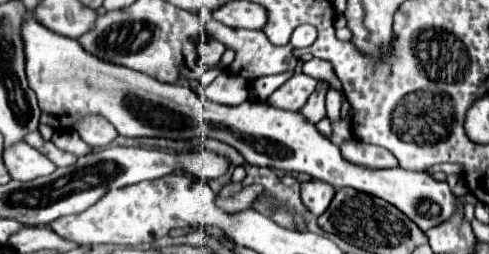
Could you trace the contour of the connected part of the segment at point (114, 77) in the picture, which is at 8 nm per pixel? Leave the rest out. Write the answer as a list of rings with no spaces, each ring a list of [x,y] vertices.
[[[28,18],[22,26],[22,40],[24,40],[24,52],[26,52],[26,74],[30,88],[38,96],[38,106],[42,110],[42,120],[44,124],[62,130],[70,128],[78,118],[86,114],[100,114],[112,126],[118,130],[120,136],[158,136],[158,138],[176,138],[176,140],[190,140],[190,138],[202,138],[204,134],[208,138],[226,142],[234,146],[250,164],[256,166],[268,166],[284,172],[306,172],[316,180],[332,184],[336,190],[340,188],[354,188],[362,190],[364,194],[382,198],[396,206],[400,212],[404,212],[416,226],[426,232],[442,222],[446,222],[454,208],[456,208],[456,198],[452,196],[450,188],[446,182],[434,180],[426,172],[412,172],[404,168],[366,168],[360,164],[352,164],[342,158],[340,148],[332,144],[328,138],[324,138],[314,124],[306,122],[298,112],[286,112],[286,110],[276,110],[274,106],[268,106],[266,102],[242,102],[238,106],[224,106],[216,102],[208,102],[202,96],[198,96],[194,90],[178,84],[162,84],[154,78],[148,78],[146,74],[128,70],[124,66],[114,66],[110,62],[104,62],[96,58],[94,54],[88,54],[76,40],[64,38],[60,34],[54,34],[52,30],[40,26],[34,18]]]

